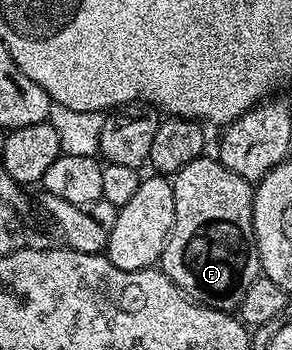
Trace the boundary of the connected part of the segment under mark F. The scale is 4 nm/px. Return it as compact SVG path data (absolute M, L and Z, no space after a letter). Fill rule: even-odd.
M213 156L183 164L171 181L175 192L175 220L161 253L159 269L187 297L202 306L236 311L243 292L251 288L256 278L262 277L253 231L254 187Z

